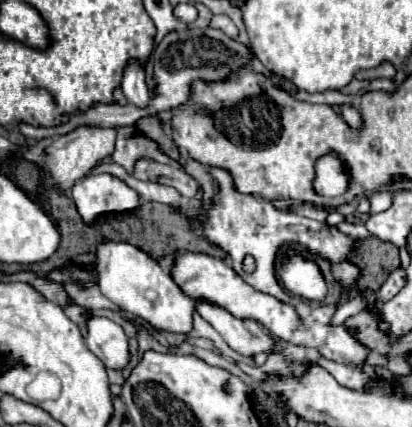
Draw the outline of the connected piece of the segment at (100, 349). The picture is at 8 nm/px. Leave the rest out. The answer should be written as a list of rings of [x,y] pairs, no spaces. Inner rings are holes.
[[[104,316],[86,318],[86,346],[92,354],[96,354],[108,368],[124,370],[130,354],[128,354],[128,336],[122,326]]]

